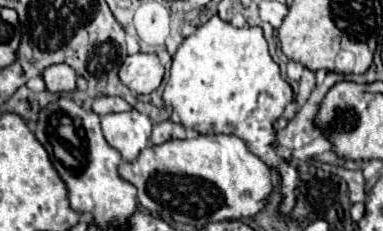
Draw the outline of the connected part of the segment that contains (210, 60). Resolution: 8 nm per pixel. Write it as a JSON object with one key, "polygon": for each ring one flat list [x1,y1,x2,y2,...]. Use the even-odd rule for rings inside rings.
{"polygon":[[218,16,210,18,206,24,198,26,198,30,188,36,176,50,172,58,170,68,170,80,164,86,164,104,172,106,172,110,180,116,180,122,184,128,192,128,200,134,234,134,244,140,244,144,254,152,260,160,264,160,270,168,276,168,282,176,282,204,280,212,286,214,290,208,294,208,294,200,298,196,298,170,292,168,286,160,278,158,274,154,272,142,276,140,274,134,274,118,282,116,288,102,292,102,292,88,290,84,280,76,278,64,272,60,268,52,268,44,264,40,262,28,234,28,232,24,220,20]]}

